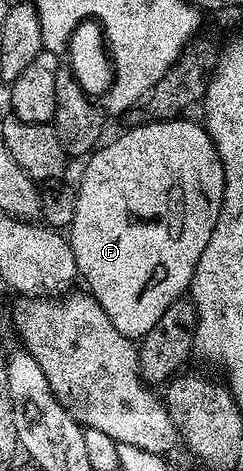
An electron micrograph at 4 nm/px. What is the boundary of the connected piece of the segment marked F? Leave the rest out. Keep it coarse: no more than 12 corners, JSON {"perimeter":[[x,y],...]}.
{"perimeter":[[187,119],[86,157],[69,228],[124,330],[190,289],[223,163]]}

